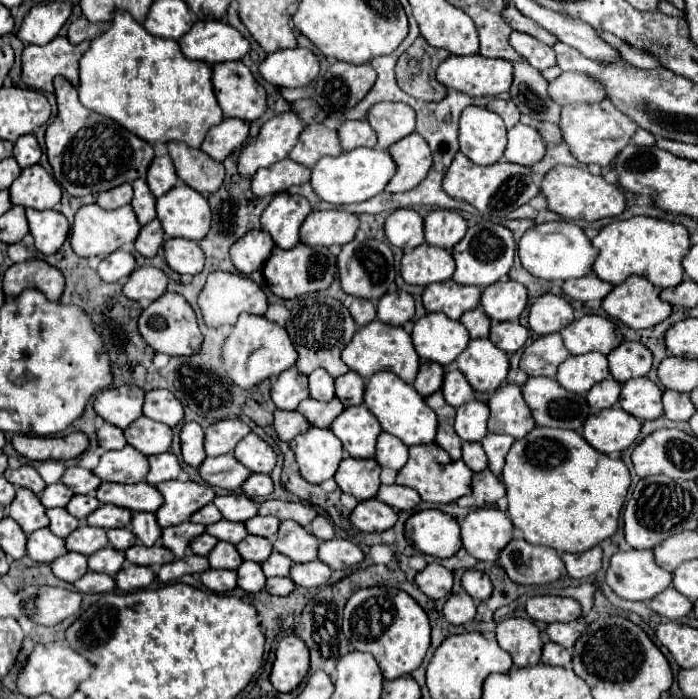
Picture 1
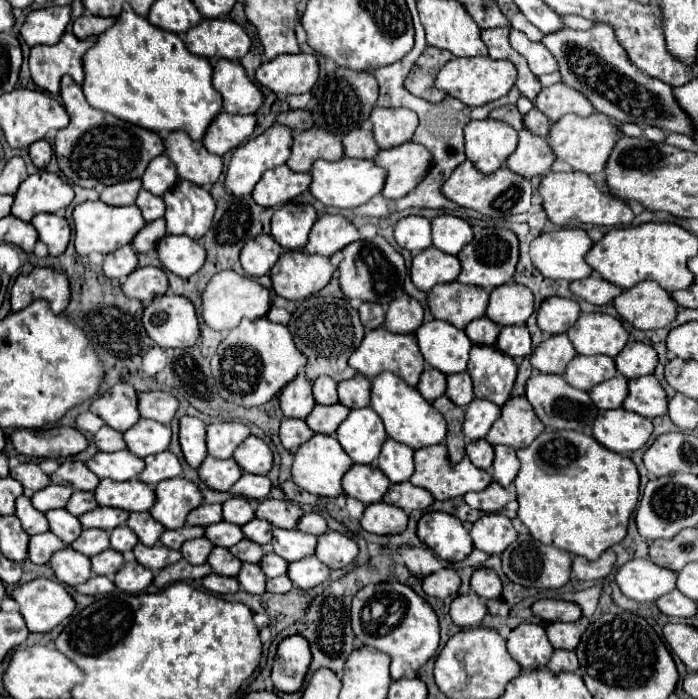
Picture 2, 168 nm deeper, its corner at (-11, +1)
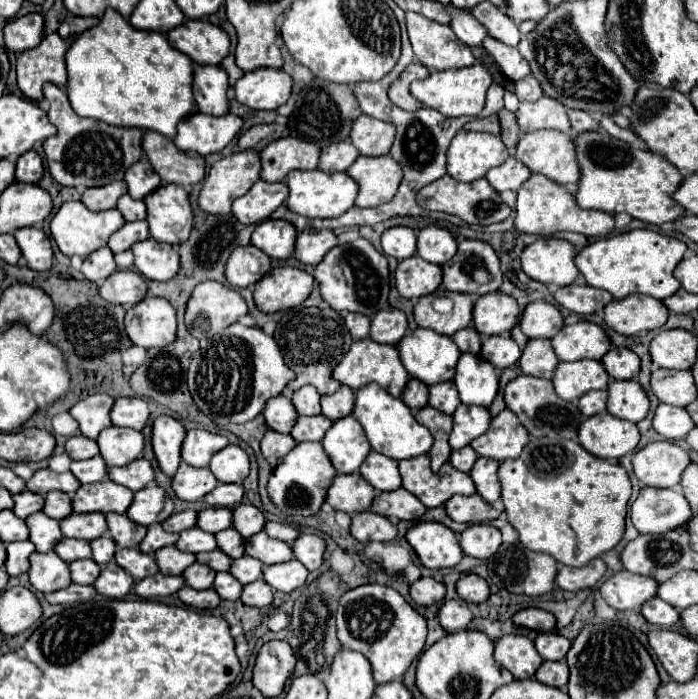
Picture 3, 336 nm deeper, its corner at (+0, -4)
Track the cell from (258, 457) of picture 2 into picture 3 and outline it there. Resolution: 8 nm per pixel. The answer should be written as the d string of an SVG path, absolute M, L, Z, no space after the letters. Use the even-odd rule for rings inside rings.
M227 445L213 455L209 469L221 483L243 483L249 475L249 455L239 445Z

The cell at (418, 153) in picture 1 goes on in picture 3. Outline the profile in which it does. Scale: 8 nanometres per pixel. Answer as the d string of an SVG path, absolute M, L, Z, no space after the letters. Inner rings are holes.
M391 155L359 157L347 171L359 185L359 207L377 207L389 201L403 181L403 169Z

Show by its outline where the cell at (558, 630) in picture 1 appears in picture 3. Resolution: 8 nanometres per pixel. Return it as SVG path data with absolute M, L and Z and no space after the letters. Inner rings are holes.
M551 631L551 633L539 633L535 639L535 647L545 661L561 661L569 651L571 641L559 635L557 631Z

